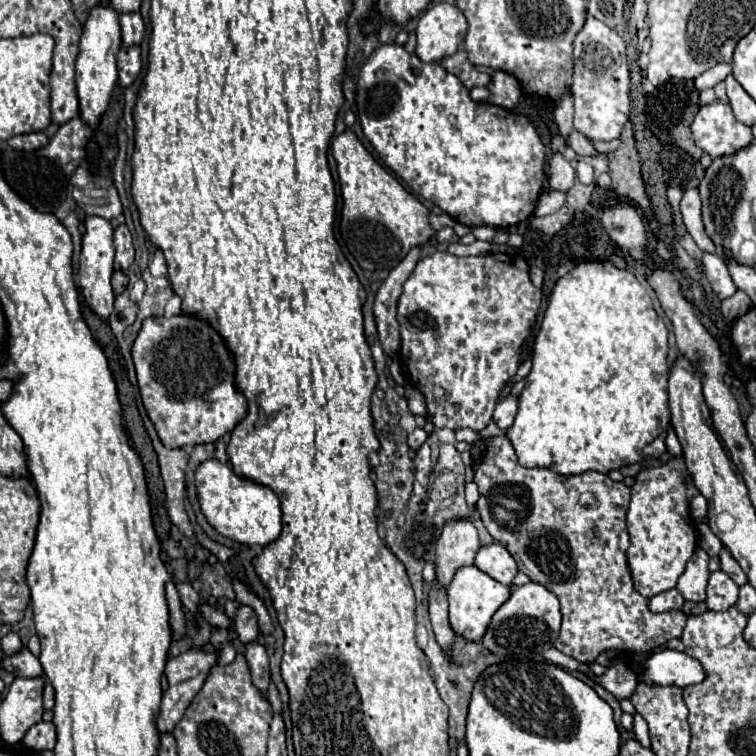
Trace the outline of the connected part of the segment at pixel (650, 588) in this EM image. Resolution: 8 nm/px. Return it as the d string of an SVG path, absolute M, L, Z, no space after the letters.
M670 459L662 467L642 469L632 487L632 501L626 513L630 549L628 565L634 589L644 597L654 597L674 589L696 549L696 527L690 515L690 499L698 493L682 459Z

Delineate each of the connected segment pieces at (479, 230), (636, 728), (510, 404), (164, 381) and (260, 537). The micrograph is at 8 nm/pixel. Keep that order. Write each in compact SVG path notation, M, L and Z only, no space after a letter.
M478 226L471 229L477 240L492 242L496 229L490 226Z
M639 713L633 715L633 732L637 741L641 743L642 746L650 748L651 741L649 737L649 729L646 721L642 718Z
M508 395L504 401L500 401L496 405L496 409L494 409L494 423L500 429L506 431L514 423L516 411L518 411L518 397L516 395Z
M186 315L144 319L132 345L132 359L142 403L168 449L214 443L230 433L248 411L244 395L234 387L234 357L206 321Z
M208 459L198 465L196 475L196 491L198 503L202 513L206 515L208 523L224 537L244 543L244 545L268 545L278 539L282 529L282 511L280 501L272 489L258 485L248 479L240 479L230 465L220 463L218 459Z

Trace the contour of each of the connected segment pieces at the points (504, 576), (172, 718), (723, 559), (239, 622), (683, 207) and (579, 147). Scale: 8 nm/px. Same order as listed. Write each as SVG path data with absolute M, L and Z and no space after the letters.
M490 543L490 545L484 545L478 549L478 555L476 555L476 561L474 565L488 573L490 577L494 577L496 581L504 583L504 585L512 585L512 579L518 571L516 567L516 561L512 559L512 555L508 553L508 549L500 543Z
M190 649L178 657L168 659L164 669L168 677L168 689L162 697L160 715L158 715L160 735L172 733L174 725L182 719L188 703L204 685L204 679L214 663L216 655L202 653L200 649Z
M726 547L720 551L720 565L722 565L722 571L728 573L734 579L736 585L744 585L748 581L742 567L736 563L736 559L732 559L732 555L730 555L730 551Z
M242 605L236 613L236 619L234 619L234 627L236 627L236 633L238 633L238 639L248 645L248 643L256 643L258 641L258 633L260 633L260 627L258 627L258 617L256 613Z
M690 187L684 191L684 197L680 201L680 211L684 217L684 225L688 227L688 233L692 235L692 239L696 241L696 245L702 251L712 251L716 253L714 243L708 239L706 231L704 231L704 223L702 223L702 201L700 201L700 193L696 187Z
M572 131L572 135L568 135L568 145L578 155L596 155L596 149L590 145L590 141L584 135L580 135L578 131Z

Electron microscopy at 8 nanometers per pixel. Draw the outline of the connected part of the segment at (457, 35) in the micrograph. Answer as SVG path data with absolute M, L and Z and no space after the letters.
M434 3L418 19L416 55L424 63L442 61L464 43L466 31L466 17L454 3Z

